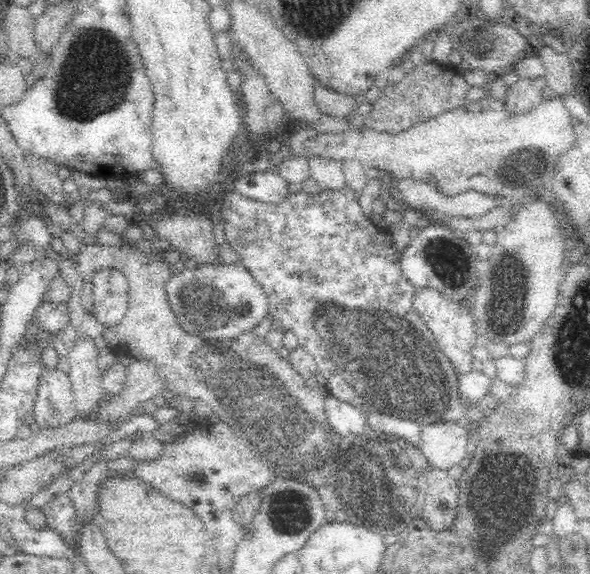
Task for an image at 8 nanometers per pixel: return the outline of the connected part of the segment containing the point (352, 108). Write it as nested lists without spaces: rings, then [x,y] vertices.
[[[310,72],[310,77],[312,77],[314,101],[324,115],[333,118],[356,115],[357,105],[353,96],[326,88],[318,77],[313,75],[313,72]]]

